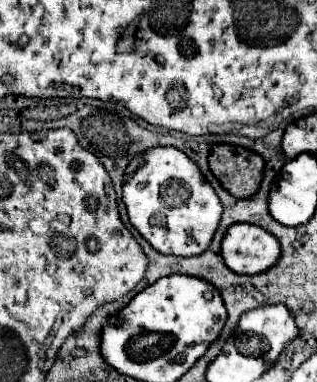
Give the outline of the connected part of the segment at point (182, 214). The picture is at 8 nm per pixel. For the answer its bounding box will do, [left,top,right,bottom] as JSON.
[123,147,223,257]

